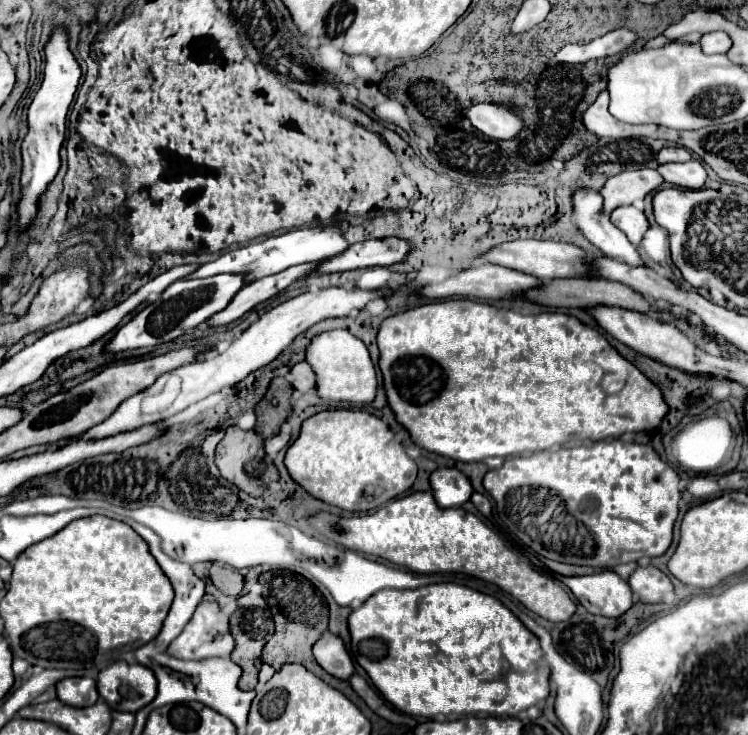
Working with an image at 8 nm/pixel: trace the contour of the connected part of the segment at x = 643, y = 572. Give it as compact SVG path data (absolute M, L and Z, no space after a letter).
M638 567L628 579L632 593L642 603L660 603L666 593L672 591L670 579L656 567Z

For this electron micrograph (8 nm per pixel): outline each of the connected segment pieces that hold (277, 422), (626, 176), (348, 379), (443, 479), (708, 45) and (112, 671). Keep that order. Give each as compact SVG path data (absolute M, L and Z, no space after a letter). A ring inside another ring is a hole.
M276 377L270 383L270 389L264 395L264 399L258 403L256 433L264 435L264 439L270 439L280 431L280 425L290 417L292 411L290 397L292 397L290 383L284 377Z
M656 169L624 171L620 175L610 177L600 189L600 195L604 197L604 205L608 207L608 211L612 211L622 205L634 205L644 201L644 197L658 189L662 183L664 179Z
M336 329L320 333L312 339L306 351L306 361L316 371L318 383L316 391L328 401L350 401L350 403L370 403L376 397L376 371L366 345L348 331Z
M436 469L430 475L430 485L440 507L460 507L474 493L470 479L458 469Z
M714 31L714 33L706 33L700 39L700 47L704 53L726 53L730 49L732 41L728 35L724 35L722 31Z
M118 661L100 671L98 693L112 709L136 713L154 701L158 681L148 667Z

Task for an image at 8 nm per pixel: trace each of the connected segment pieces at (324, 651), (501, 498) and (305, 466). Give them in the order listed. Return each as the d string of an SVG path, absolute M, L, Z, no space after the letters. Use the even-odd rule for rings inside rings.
M334 633L322 635L314 643L314 657L320 667L324 667L330 675L334 675L338 679L348 679L354 673L354 665L346 651L346 645L344 645L342 637L338 637Z
M620 439L614 441L600 441L592 447L572 447L572 449L556 449L556 451L542 451L542 453L532 453L530 457L514 457L508 459L500 469L488 471L484 477L484 487L486 491L494 497L496 501L496 511L504 525L530 549L536 553L560 561L560 563L572 563L572 565L588 565L596 569L614 569L620 563L630 563L638 561L640 557L660 557L666 553L666 549L672 543L672 527L678 515L678 501L680 501L680 489L678 489L678 473L660 459L660 455L650 447L650 445L638 445L638 443L624 443Z
M330 409L306 419L300 437L290 445L284 463L292 479L296 479L296 483L300 483L312 497L346 511L368 511L394 499L412 487L418 473L416 463L406 455L404 447L394 441L392 429L380 417L368 411L350 409Z

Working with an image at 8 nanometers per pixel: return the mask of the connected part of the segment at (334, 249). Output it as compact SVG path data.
M314 227L314 229L294 229L276 237L268 237L258 243L250 243L246 247L228 251L220 255L216 261L200 265L192 275L186 275L184 279L198 279L198 277L212 277L218 273L232 273L232 275L244 275L244 271L252 271L252 281L262 279L264 275L274 275L276 271L284 271L292 265L322 261L326 257L332 257L340 251L344 251L348 245L342 239L340 231L336 227Z

